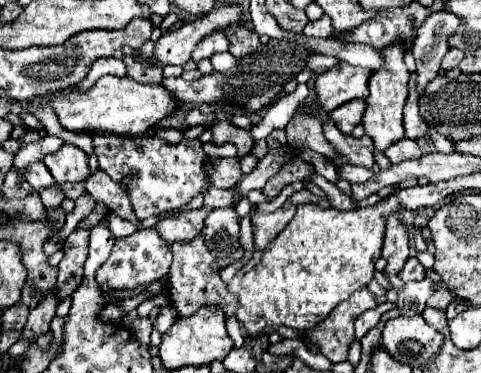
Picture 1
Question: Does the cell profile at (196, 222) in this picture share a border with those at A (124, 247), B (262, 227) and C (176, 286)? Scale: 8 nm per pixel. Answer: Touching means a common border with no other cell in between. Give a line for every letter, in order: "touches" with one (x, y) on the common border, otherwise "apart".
A: touches (162, 236)
B: apart
C: touches (187, 240)

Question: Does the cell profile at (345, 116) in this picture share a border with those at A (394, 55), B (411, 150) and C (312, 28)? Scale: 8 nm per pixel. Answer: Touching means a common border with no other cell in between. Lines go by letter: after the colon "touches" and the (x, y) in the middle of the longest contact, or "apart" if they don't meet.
A: touches (364, 110)
B: apart
C: apart

